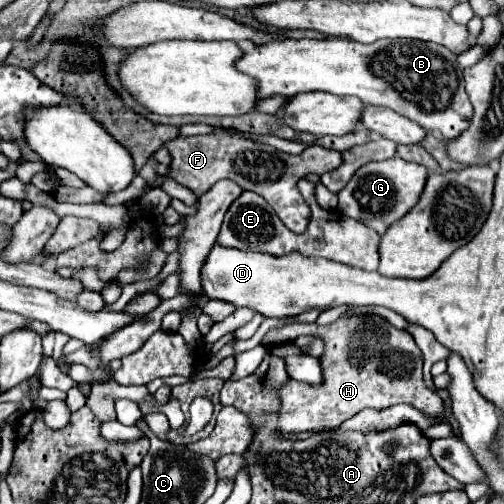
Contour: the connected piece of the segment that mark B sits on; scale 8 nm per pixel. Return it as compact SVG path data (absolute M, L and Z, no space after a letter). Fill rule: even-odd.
M285 39L285 41L271 41L265 45L255 47L255 51L245 53L241 61L237 61L237 69L261 81L259 97L271 95L285 95L293 97L297 93L307 91L325 91L333 95L353 95L359 97L365 105L383 105L393 109L395 113L419 123L427 131L437 131L443 139L451 141L457 139L471 123L473 107L465 93L463 83L463 69L457 63L457 57L449 53L449 49L441 49L441 45L433 45L427 41L413 41L413 39L379 39L371 45L363 45L351 39Z

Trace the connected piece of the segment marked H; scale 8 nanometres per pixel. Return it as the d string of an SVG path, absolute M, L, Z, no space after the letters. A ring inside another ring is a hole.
M367 313L343 315L335 323L325 327L317 323L289 323L283 327L269 329L263 337L263 345L275 347L285 341L295 341L301 335L315 335L325 343L325 351L319 357L323 381L319 385L309 385L303 381L289 379L289 383L279 389L281 409L277 431L301 433L311 431L315 427L337 429L343 421L351 419L365 407L387 409L399 403L413 405L429 417L437 417L443 413L441 397L427 385L423 385L423 361L419 347L407 331L395 329L387 319ZM359 351L375 351L375 355L369 359L361 359Z

